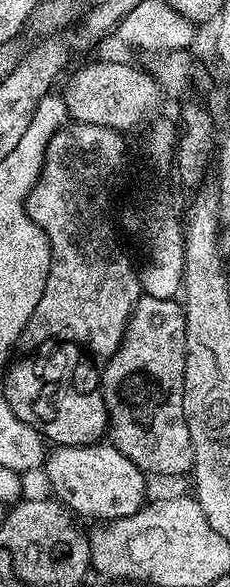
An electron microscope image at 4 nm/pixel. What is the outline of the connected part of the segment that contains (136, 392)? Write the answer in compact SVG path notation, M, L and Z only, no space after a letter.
M146 295L140 296L135 311L131 314L131 321L127 324L127 336L118 351L110 354L107 366L101 369L101 392L107 404L107 415L109 418L109 441L115 448L121 451L134 463L136 467L143 470L144 474L160 473L163 477L179 477L182 473L190 474L195 463L195 452L191 442L191 432L187 426L187 416L183 406L183 392L185 391L185 363L187 362L187 315L184 306L178 300L169 298L153 298Z

